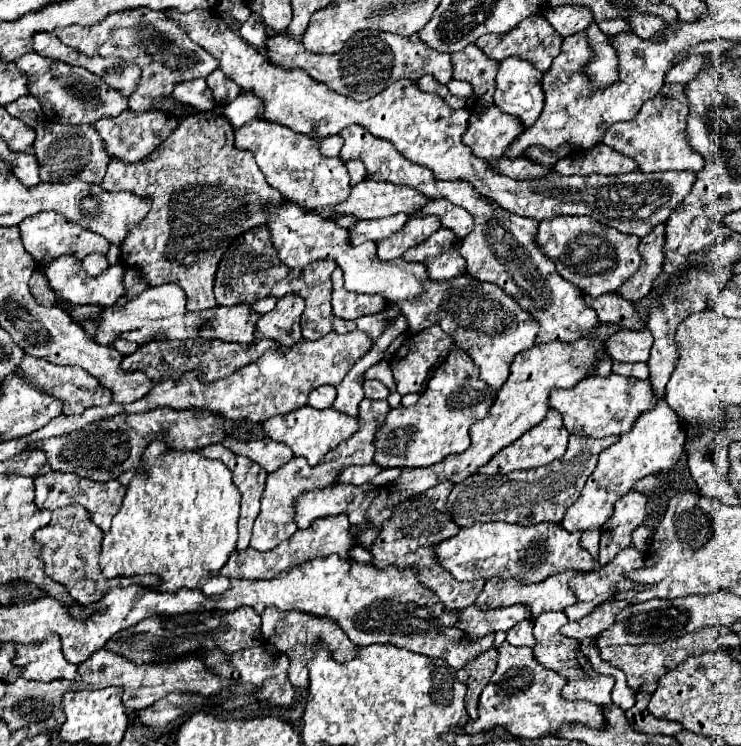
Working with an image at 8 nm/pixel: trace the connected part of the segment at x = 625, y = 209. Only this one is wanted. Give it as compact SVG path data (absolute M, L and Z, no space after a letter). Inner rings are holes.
M168 10L168 14L178 20L190 40L202 46L206 52L220 60L220 70L234 80L242 92L252 90L258 94L264 104L266 120L274 120L292 128L294 132L306 136L334 136L350 124L362 124L368 132L378 138L390 140L400 154L408 160L422 164L434 172L440 180L470 180L482 196L502 204L512 214L546 220L562 214L570 216L590 216L604 226L612 226L622 234L634 234L644 238L652 232L654 224L665 223L671 211L680 204L680 200L690 192L694 184L692 172L630 172L618 176L562 176L558 172L550 172L538 180L512 180L502 174L490 172L486 162L476 158L470 148L462 144L462 132L466 132L466 124L470 112L450 110L440 96L420 92L412 80L396 80L384 92L364 100L348 100L324 84L310 78L304 70L286 70L282 66L266 60L254 46L246 44L232 28L226 24L218 24L214 20L214 12L188 12L182 14L178 10Z

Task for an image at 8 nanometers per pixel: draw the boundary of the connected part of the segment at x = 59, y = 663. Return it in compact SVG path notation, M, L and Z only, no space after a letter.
M50 634L36 644L18 644L18 658L26 658L22 666L22 678L50 682L56 678L78 680L78 668L62 656L58 634Z

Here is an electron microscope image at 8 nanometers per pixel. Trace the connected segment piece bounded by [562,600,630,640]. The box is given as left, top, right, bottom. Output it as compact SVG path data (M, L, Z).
M608 600L604 604L600 604L598 608L594 608L588 616L584 616L578 622L568 622L562 628L564 636L576 638L576 640L584 640L584 638L596 638L600 632L604 632L606 628L610 628L614 624L614 618L620 610L628 608L630 602L626 600Z

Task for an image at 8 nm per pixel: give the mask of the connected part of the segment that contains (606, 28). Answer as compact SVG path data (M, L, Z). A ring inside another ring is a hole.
M618 18L618 20L604 20L602 24L602 32L604 34L612 34L612 36L616 36L616 34L620 34L620 32L628 32L628 28L630 28L630 24L628 24L628 20L624 20L624 18Z

